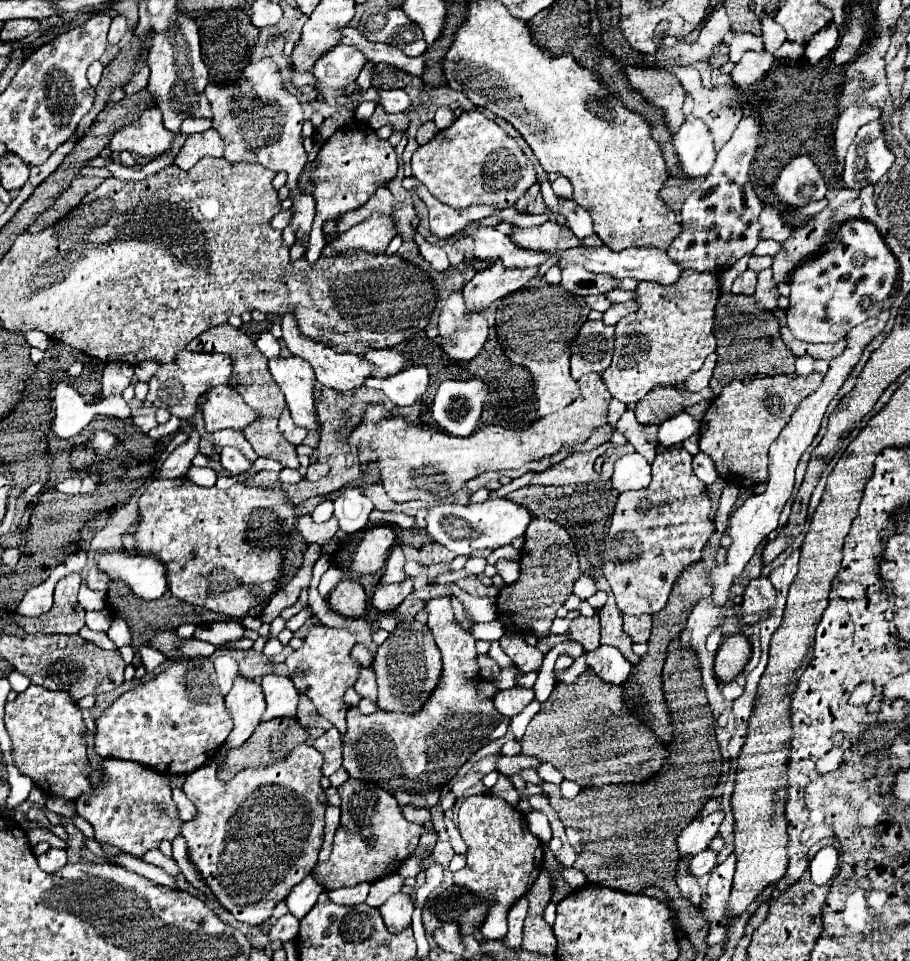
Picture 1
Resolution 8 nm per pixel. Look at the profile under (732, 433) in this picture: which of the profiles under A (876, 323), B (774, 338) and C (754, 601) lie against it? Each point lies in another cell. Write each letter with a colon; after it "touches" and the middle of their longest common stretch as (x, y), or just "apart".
A: touches (786, 424)
B: touches (726, 386)
C: apart

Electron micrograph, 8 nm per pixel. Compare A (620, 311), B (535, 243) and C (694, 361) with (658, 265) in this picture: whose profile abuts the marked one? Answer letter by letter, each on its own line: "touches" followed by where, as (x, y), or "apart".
A: apart
B: touches (571, 248)
C: touches (661, 283)

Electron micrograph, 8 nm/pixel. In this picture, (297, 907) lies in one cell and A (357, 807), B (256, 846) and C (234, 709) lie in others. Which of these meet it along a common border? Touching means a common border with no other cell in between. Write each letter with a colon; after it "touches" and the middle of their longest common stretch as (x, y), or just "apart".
A: touches (319, 880)
B: touches (294, 886)
C: apart

